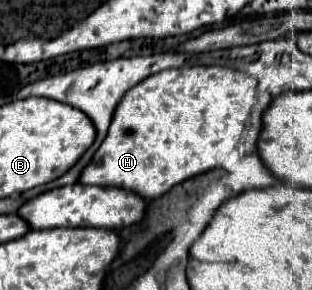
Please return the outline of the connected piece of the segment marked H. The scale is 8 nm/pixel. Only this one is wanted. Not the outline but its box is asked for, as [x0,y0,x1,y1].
[80,65,256,199]

